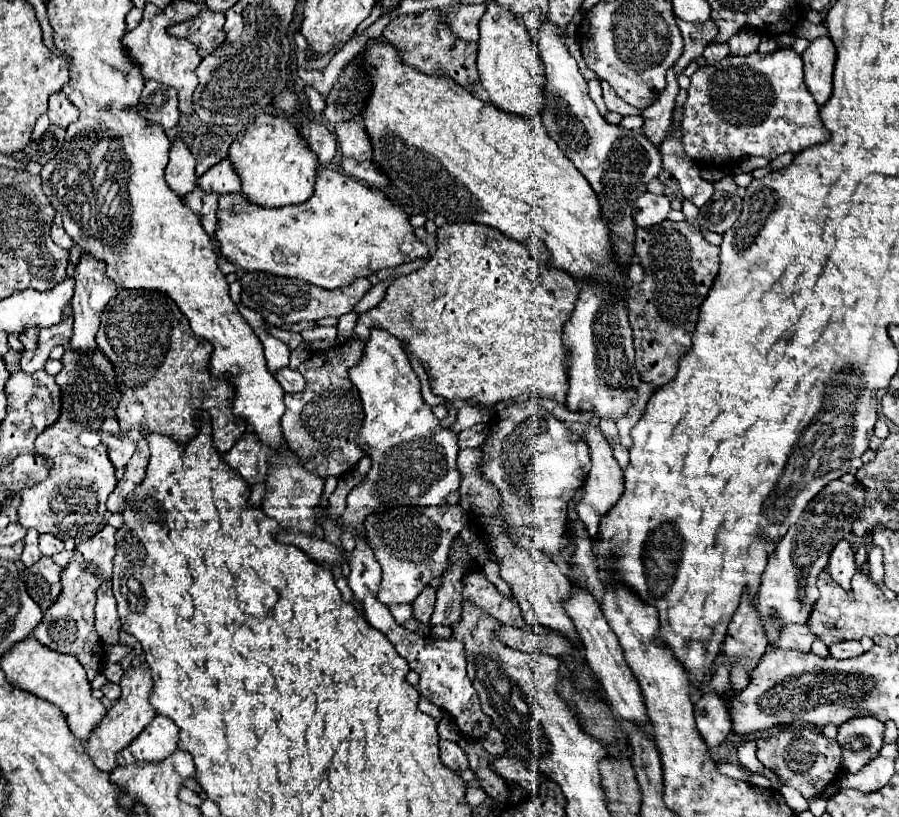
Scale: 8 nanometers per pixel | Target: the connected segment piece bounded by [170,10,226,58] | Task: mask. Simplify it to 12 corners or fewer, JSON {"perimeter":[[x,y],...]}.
{"perimeter":[[202,10],[170,26],[204,58],[224,42],[224,14]]}

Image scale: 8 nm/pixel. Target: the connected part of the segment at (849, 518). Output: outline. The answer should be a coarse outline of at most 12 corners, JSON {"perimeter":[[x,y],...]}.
{"perimeter":[[832,480],[768,556],[756,606],[770,644],[806,624],[818,572],[864,506]]}

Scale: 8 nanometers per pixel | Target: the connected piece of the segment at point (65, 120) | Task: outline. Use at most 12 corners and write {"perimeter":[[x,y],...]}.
{"perimeter":[[60,90],[50,96],[48,116],[60,128],[78,120],[78,108]]}

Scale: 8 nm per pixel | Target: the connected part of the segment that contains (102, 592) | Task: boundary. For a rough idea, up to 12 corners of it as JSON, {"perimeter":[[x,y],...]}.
{"perimeter":[[112,584],[98,588],[96,632],[104,644],[116,644],[120,616]]}

